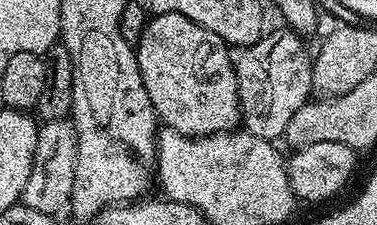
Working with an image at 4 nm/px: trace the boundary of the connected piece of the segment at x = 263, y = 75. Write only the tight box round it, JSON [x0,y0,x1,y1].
[234,30,312,141]

